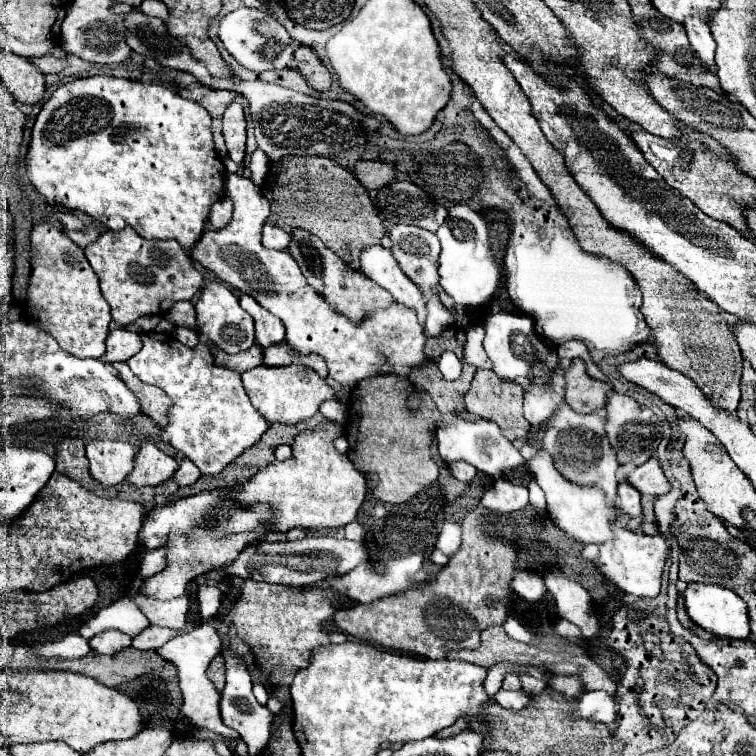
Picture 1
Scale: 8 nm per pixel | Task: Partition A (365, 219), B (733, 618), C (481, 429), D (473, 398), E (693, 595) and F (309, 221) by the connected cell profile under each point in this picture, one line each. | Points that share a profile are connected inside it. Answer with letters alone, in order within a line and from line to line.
A F
B E
C
D

